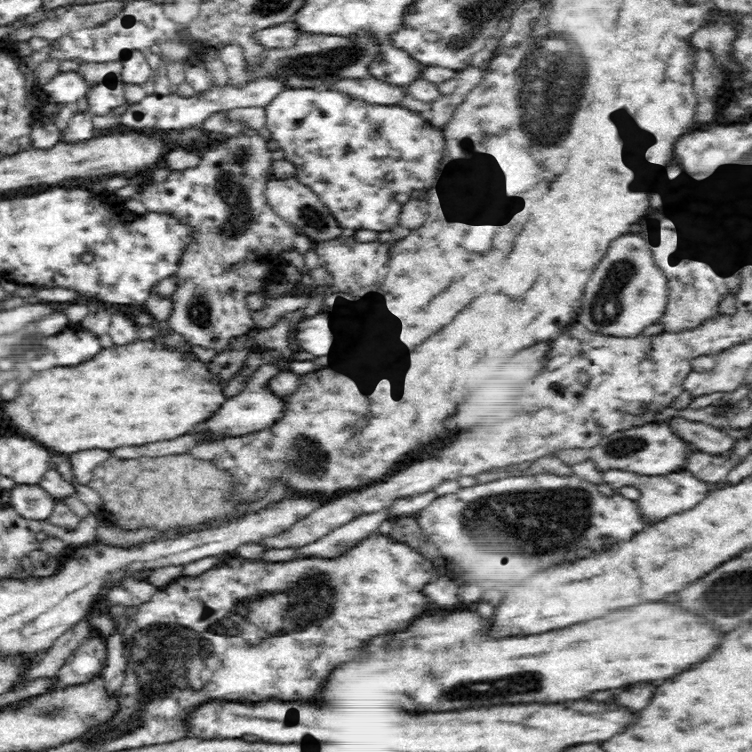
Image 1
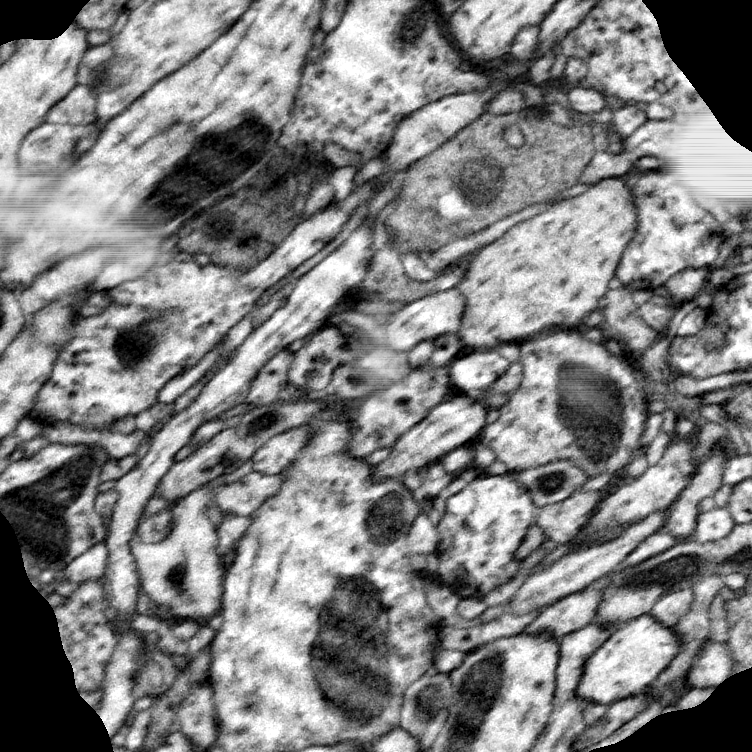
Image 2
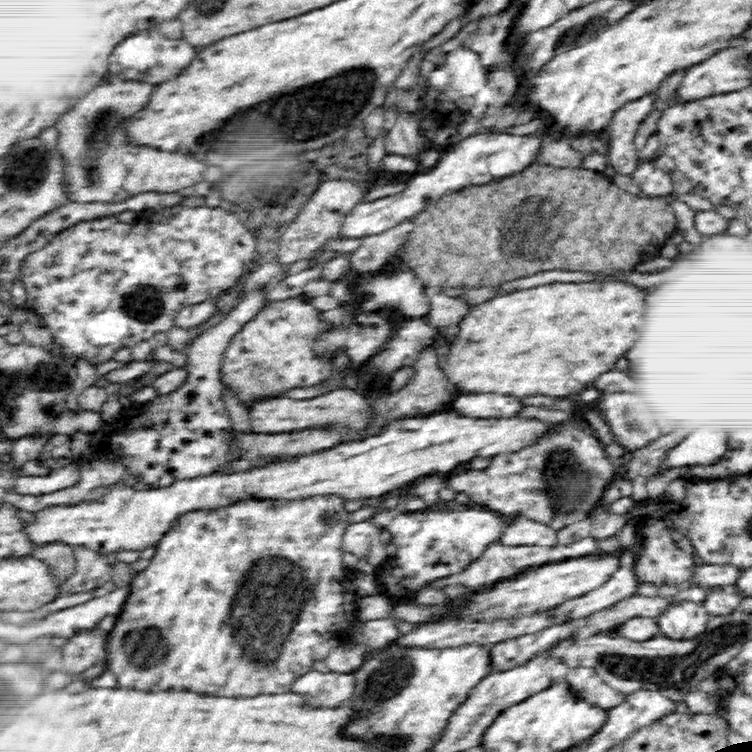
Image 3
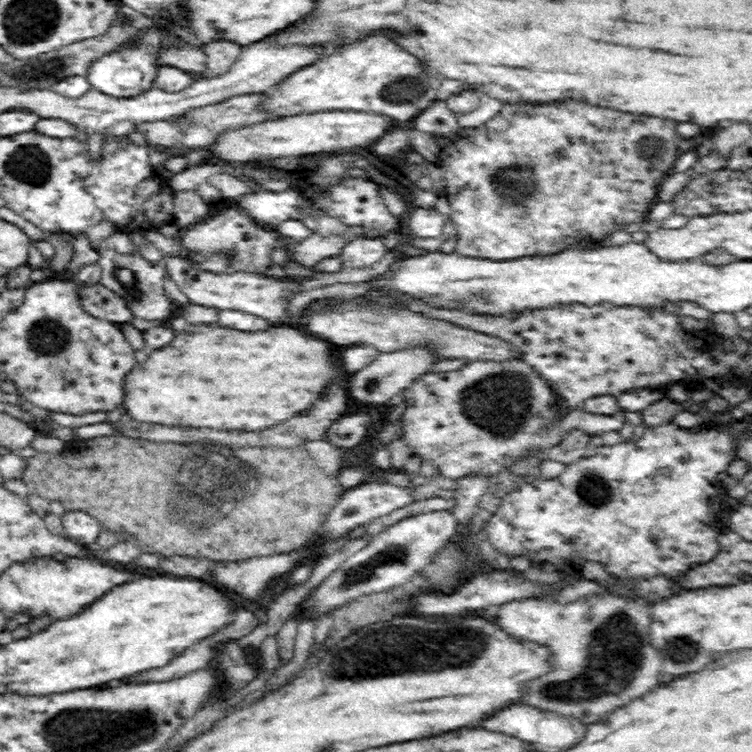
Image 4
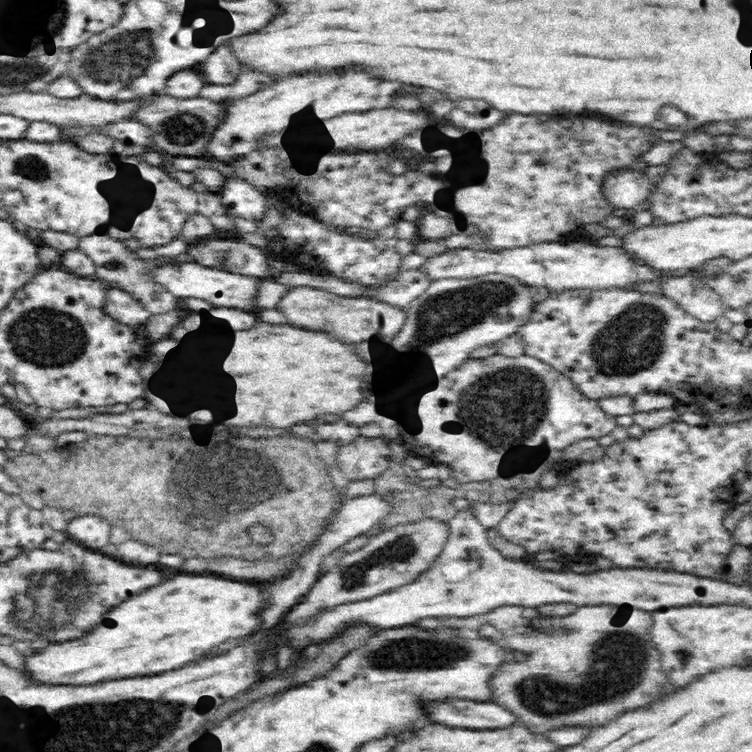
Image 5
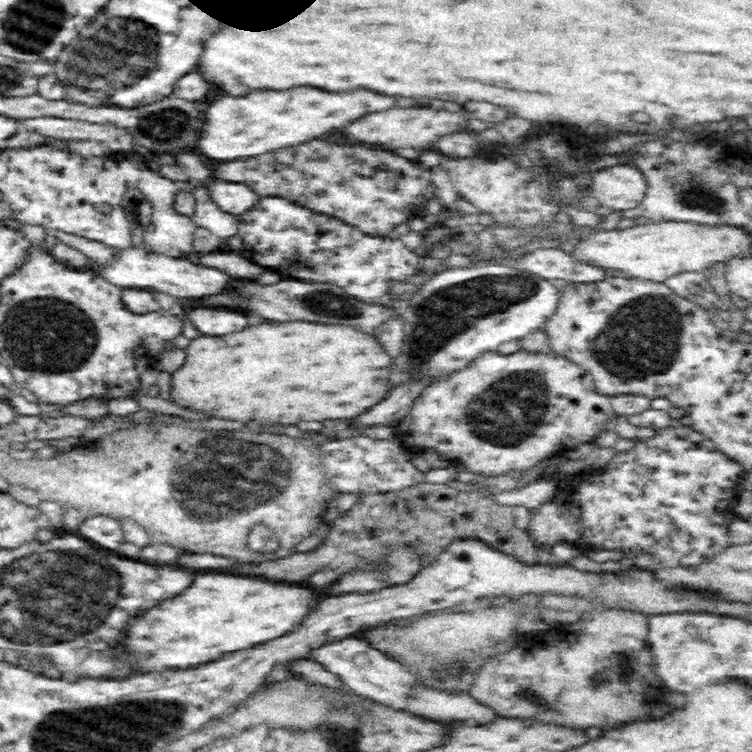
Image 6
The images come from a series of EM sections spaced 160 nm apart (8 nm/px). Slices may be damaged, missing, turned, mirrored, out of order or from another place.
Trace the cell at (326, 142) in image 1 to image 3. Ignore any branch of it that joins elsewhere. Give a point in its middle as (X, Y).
(429, 544)

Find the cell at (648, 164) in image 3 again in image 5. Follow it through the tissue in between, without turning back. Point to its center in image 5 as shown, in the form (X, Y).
(91, 531)

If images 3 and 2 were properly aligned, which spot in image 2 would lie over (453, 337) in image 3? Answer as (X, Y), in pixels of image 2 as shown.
(436, 314)

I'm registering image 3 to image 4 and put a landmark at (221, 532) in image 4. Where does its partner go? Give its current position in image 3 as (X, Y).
(502, 196)

